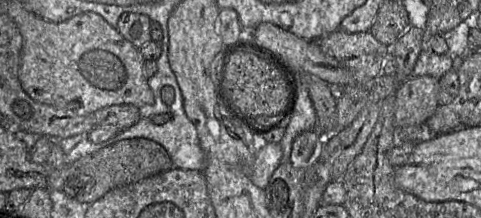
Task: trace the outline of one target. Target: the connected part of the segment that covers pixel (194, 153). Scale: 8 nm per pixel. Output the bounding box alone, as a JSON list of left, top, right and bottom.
[115,93,206,172]

